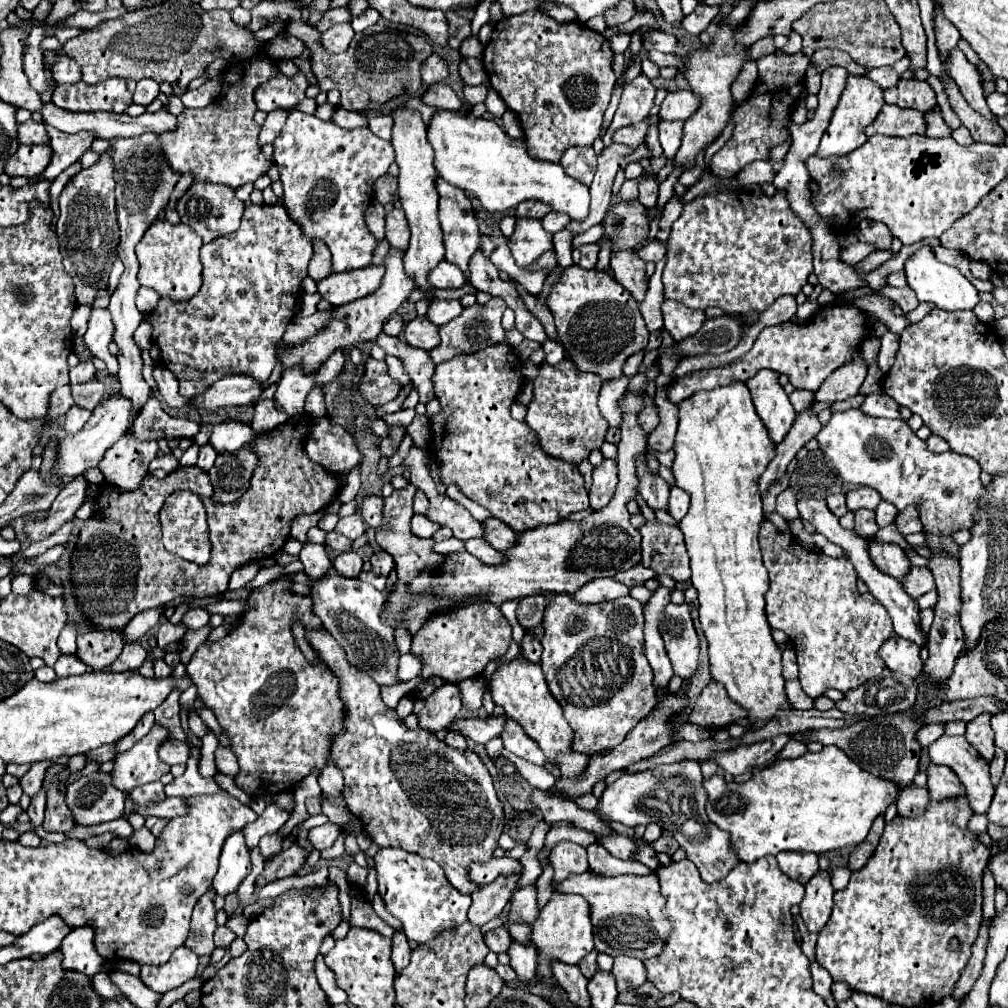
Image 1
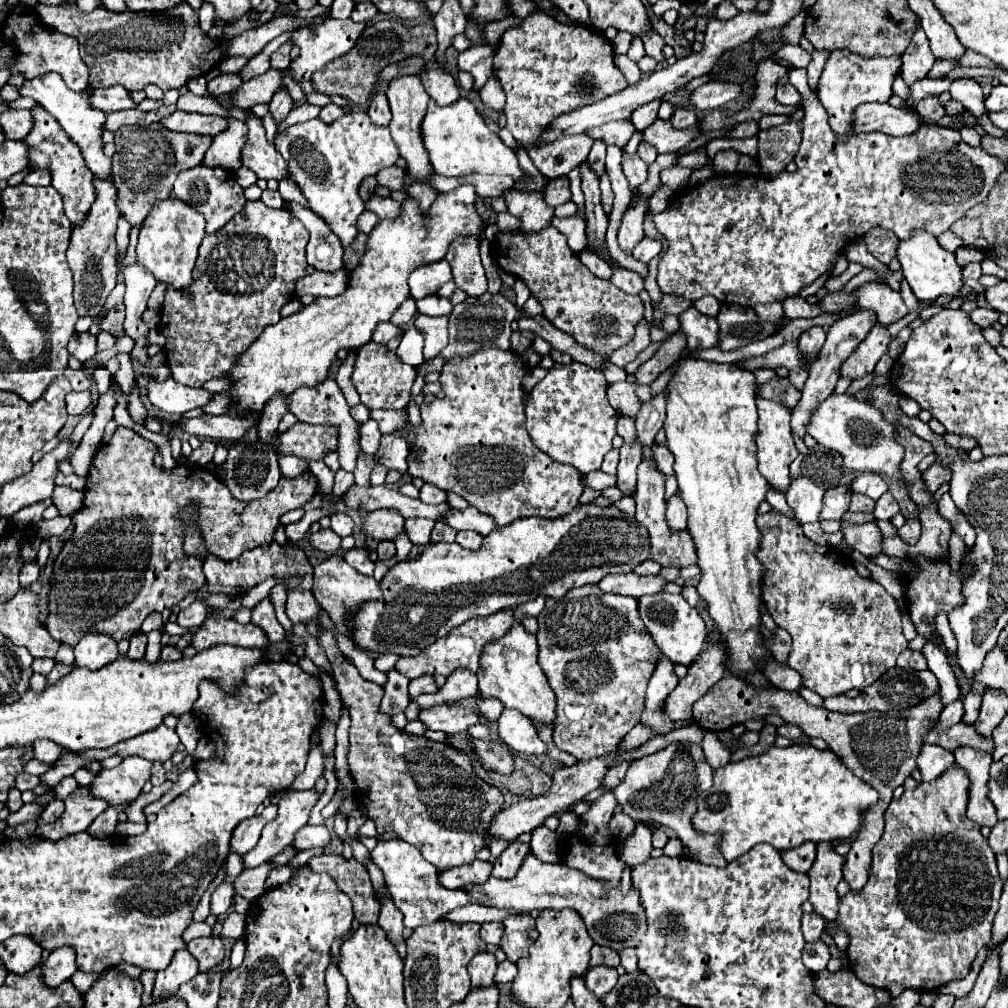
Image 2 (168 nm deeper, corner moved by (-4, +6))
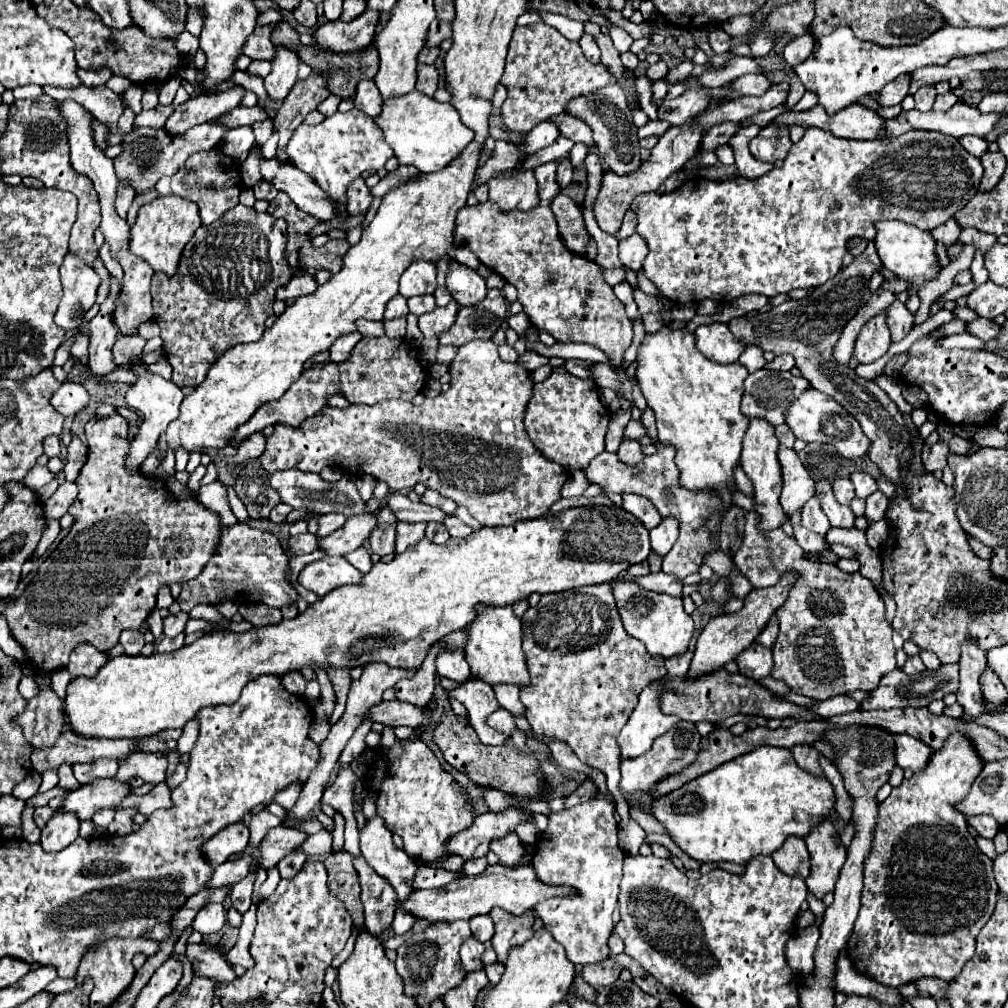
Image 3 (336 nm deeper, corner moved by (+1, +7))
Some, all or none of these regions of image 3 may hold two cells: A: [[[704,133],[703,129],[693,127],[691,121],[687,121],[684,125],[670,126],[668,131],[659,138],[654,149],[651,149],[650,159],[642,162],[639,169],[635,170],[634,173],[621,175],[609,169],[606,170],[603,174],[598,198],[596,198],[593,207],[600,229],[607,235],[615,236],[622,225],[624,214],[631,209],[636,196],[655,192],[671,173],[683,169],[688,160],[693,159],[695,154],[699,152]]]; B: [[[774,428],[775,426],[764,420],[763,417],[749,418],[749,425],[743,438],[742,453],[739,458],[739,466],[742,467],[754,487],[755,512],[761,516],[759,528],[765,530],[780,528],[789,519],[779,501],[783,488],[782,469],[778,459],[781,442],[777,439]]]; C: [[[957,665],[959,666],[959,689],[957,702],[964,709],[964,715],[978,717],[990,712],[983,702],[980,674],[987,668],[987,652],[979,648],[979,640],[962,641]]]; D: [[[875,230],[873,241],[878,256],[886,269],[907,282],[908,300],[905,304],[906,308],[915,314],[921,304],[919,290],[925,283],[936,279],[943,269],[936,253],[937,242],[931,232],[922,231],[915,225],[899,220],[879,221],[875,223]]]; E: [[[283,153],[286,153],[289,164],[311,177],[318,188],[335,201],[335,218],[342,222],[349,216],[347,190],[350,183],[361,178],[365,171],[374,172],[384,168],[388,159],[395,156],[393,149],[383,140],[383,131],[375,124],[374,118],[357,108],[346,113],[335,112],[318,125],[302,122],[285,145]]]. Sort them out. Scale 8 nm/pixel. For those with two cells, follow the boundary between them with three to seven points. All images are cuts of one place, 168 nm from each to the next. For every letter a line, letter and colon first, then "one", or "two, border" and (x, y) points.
A: one
B: one
C: one
D: one
E: one

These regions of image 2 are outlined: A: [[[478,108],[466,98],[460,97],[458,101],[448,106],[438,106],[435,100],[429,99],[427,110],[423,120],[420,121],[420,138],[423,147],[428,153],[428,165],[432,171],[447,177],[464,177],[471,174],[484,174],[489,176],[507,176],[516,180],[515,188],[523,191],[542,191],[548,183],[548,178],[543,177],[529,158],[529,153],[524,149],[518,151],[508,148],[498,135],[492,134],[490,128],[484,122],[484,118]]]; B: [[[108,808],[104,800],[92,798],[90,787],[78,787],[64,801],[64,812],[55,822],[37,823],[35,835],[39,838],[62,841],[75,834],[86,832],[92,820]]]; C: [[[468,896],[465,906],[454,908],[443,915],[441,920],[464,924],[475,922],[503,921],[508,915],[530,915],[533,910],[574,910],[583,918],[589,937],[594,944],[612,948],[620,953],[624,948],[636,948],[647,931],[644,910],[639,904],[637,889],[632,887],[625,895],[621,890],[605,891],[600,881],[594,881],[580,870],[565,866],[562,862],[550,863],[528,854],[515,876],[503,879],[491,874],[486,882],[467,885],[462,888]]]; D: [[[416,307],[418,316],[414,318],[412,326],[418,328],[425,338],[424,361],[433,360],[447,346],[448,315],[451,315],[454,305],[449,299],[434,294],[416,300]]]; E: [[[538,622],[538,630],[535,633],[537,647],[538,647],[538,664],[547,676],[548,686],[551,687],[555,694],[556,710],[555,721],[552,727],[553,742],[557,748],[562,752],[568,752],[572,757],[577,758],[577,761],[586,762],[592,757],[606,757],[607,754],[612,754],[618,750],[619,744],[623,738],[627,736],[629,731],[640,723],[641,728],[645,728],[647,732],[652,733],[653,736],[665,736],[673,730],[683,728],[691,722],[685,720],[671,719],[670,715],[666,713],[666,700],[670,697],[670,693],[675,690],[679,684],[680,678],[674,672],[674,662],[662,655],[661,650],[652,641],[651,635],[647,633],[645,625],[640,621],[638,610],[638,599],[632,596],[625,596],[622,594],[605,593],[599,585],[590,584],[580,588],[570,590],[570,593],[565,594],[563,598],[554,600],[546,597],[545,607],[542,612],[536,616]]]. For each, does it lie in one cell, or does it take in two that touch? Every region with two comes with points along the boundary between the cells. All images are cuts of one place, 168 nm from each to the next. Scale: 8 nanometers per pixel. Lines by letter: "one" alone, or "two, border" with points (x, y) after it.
A: two, border (516, 151), (518, 166), (524, 175), (516, 183)
B: one
C: two, border (468, 903), (483, 905), (487, 908), (510, 908), (516, 913)
D: two, border (418, 314), (423, 313), (432, 316), (447, 315)
E: two, border (662, 655), (648, 679), (646, 690), (643, 694), (643, 708), (639, 712), (640, 722)

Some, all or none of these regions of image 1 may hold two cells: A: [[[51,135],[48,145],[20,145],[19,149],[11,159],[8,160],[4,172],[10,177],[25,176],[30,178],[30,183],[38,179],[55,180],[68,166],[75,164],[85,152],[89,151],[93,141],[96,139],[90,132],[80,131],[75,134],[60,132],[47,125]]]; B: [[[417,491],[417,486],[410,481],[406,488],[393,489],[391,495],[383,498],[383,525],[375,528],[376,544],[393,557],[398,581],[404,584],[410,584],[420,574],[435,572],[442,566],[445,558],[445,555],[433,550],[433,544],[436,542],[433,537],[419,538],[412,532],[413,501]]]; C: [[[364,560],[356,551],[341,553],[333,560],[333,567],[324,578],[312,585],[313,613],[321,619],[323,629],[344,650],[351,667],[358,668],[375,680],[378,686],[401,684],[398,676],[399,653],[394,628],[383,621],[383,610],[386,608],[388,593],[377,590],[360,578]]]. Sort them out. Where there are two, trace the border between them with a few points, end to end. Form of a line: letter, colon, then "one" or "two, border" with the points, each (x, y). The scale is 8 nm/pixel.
A: two, border (48, 144), (53, 152), (52, 158), (41, 173), (30, 179)
B: one
C: two, border (332, 568), (341, 575), (357, 577)

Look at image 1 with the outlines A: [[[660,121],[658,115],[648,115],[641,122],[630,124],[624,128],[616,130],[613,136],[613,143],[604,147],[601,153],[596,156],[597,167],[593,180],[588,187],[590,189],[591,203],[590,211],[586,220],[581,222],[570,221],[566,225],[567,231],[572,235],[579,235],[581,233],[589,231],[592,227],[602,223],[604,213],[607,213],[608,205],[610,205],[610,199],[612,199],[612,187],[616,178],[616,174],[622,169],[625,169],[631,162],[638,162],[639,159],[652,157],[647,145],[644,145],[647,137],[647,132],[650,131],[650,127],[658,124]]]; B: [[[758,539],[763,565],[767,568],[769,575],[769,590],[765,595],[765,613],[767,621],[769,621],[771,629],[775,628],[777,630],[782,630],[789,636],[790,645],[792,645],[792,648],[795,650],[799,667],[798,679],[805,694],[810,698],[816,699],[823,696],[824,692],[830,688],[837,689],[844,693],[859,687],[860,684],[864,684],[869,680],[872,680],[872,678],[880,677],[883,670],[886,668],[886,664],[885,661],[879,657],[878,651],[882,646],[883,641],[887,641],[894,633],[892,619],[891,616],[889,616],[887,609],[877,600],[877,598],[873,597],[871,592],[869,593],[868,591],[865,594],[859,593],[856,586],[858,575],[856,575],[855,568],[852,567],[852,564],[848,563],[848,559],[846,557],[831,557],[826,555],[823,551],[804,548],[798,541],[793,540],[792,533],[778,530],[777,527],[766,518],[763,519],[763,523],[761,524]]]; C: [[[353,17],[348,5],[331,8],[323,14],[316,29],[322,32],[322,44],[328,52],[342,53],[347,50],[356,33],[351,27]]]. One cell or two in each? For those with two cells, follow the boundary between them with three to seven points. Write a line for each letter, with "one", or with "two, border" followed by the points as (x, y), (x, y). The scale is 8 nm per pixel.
A: two, border (613, 142), (624, 143), (632, 147), (640, 144), (643, 145)
B: one
C: two, border (350, 23), (348, 21), (336, 22), (322, 32)

